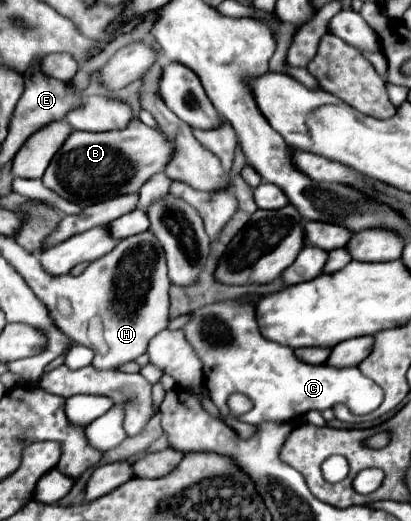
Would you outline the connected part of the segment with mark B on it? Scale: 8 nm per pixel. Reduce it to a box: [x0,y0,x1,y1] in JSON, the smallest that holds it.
[42,119,174,207]

